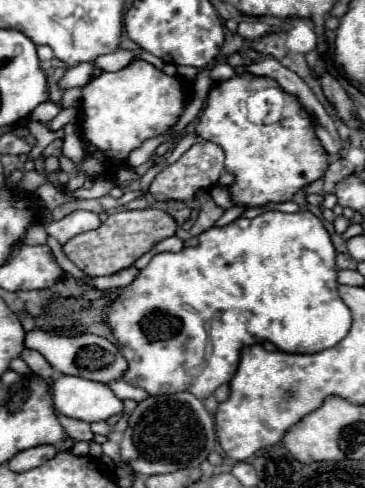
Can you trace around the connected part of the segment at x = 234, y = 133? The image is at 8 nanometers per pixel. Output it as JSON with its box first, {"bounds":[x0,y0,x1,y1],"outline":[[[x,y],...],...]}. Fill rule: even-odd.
{"bounds":[195,72,329,208],"outline":[[[249,72],[235,74],[225,82],[217,82],[209,90],[207,106],[195,128],[203,140],[211,140],[223,148],[225,170],[235,176],[233,184],[229,186],[229,196],[235,206],[255,208],[271,202],[287,202],[303,186],[319,180],[329,166],[329,154],[315,136],[313,122],[297,96],[291,96],[283,90],[281,120],[273,126],[255,126],[247,120],[249,94],[265,88],[281,87],[273,78],[255,76]]]}

